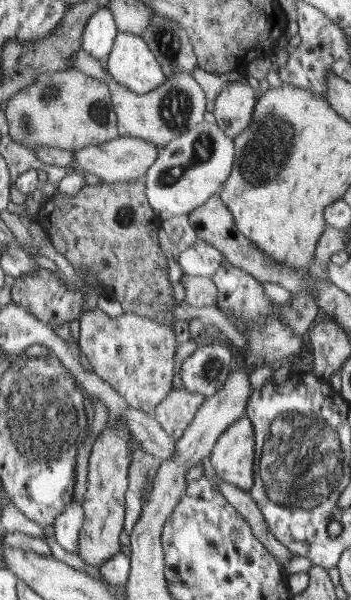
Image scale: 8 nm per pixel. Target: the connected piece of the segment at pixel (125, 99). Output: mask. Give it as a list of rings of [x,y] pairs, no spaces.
[[[81,49],[68,61],[71,68],[97,78],[109,86],[113,107],[117,111],[119,137],[141,138],[161,148],[173,138],[183,135],[188,129],[203,121],[202,114],[204,114],[204,108],[208,108],[208,104],[204,104],[205,93],[192,79],[191,73],[179,72],[172,78],[167,78],[166,82],[157,89],[149,93],[136,94],[115,81],[105,69],[103,61],[89,56]]]

